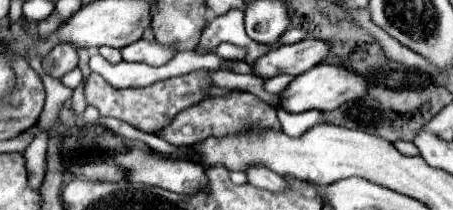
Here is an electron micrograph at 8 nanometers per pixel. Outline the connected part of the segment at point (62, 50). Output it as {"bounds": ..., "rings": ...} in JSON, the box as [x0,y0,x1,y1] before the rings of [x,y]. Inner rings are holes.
{"bounds":[42,44,78,78],"rings":[[[58,44],[44,60],[42,60],[42,68],[48,76],[54,78],[62,78],[66,72],[74,70],[78,64],[78,54],[76,48],[72,48],[70,44]]]}

